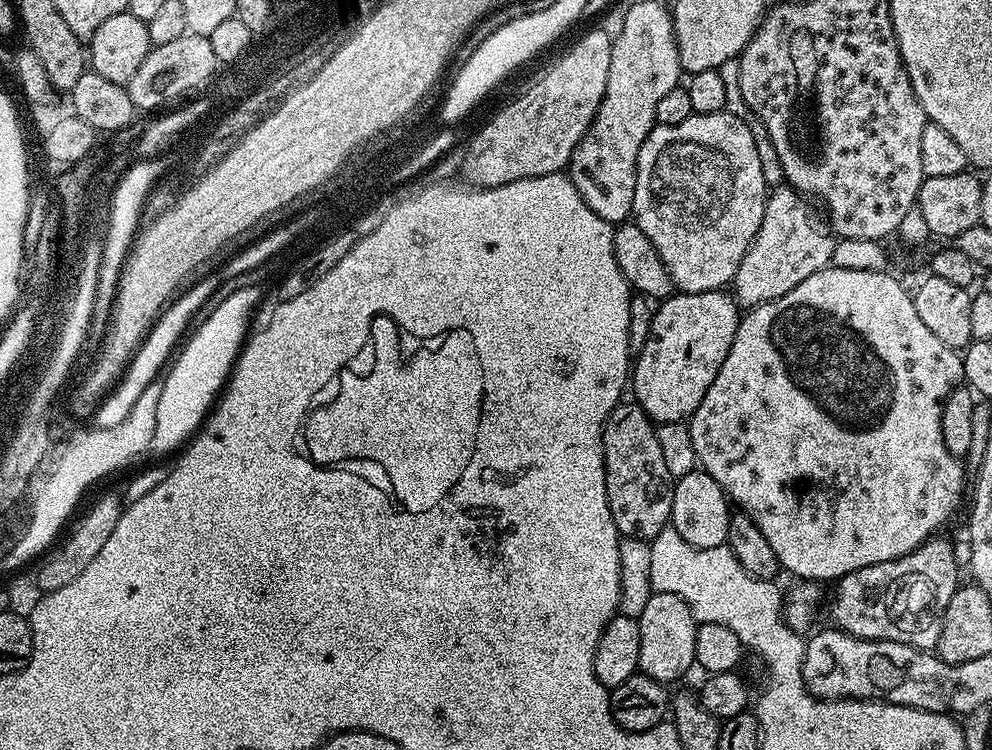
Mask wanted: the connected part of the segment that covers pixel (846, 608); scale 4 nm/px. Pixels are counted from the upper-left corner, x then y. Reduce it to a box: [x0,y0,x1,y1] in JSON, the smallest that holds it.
[831,538,961,649]

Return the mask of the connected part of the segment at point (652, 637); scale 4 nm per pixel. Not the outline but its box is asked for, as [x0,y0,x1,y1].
[638,591,698,686]

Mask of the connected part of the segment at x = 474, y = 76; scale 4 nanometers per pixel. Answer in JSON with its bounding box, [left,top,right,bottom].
[440,6,577,125]

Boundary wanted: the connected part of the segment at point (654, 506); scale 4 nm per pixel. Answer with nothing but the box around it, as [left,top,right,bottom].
[604,402,674,542]

